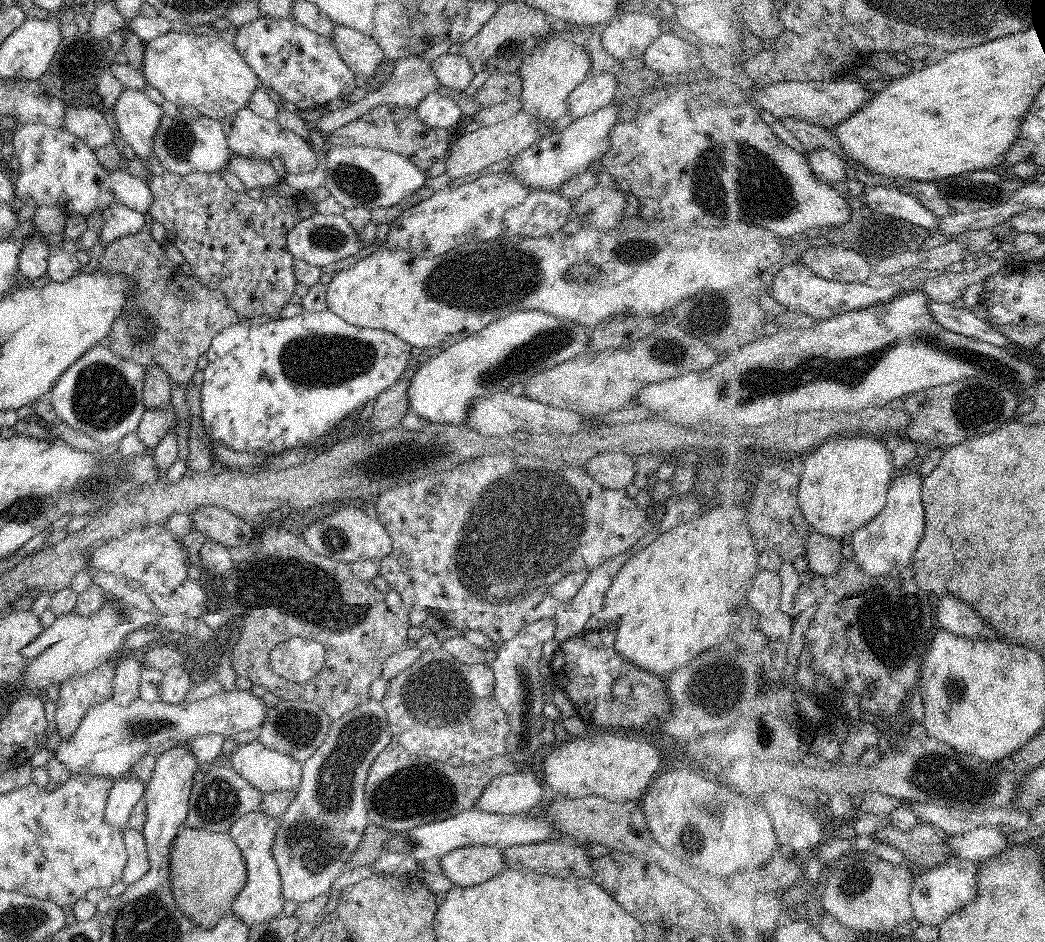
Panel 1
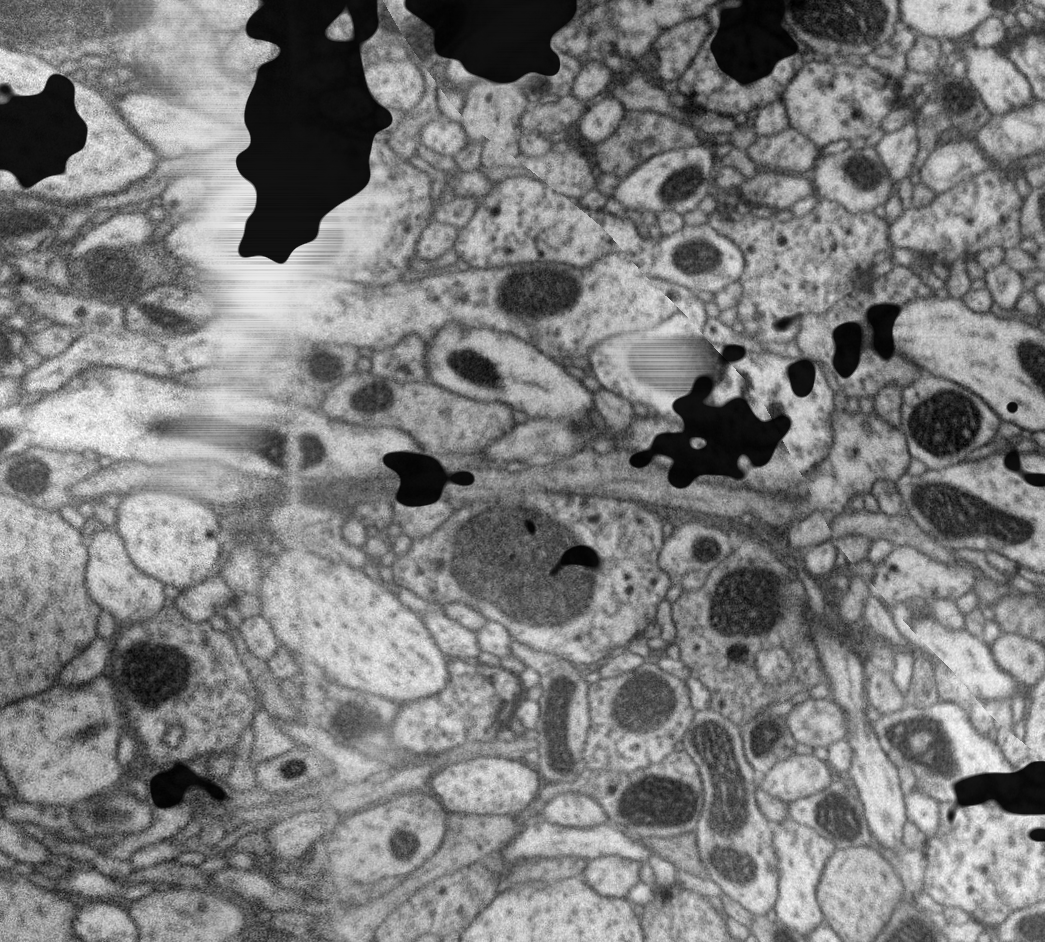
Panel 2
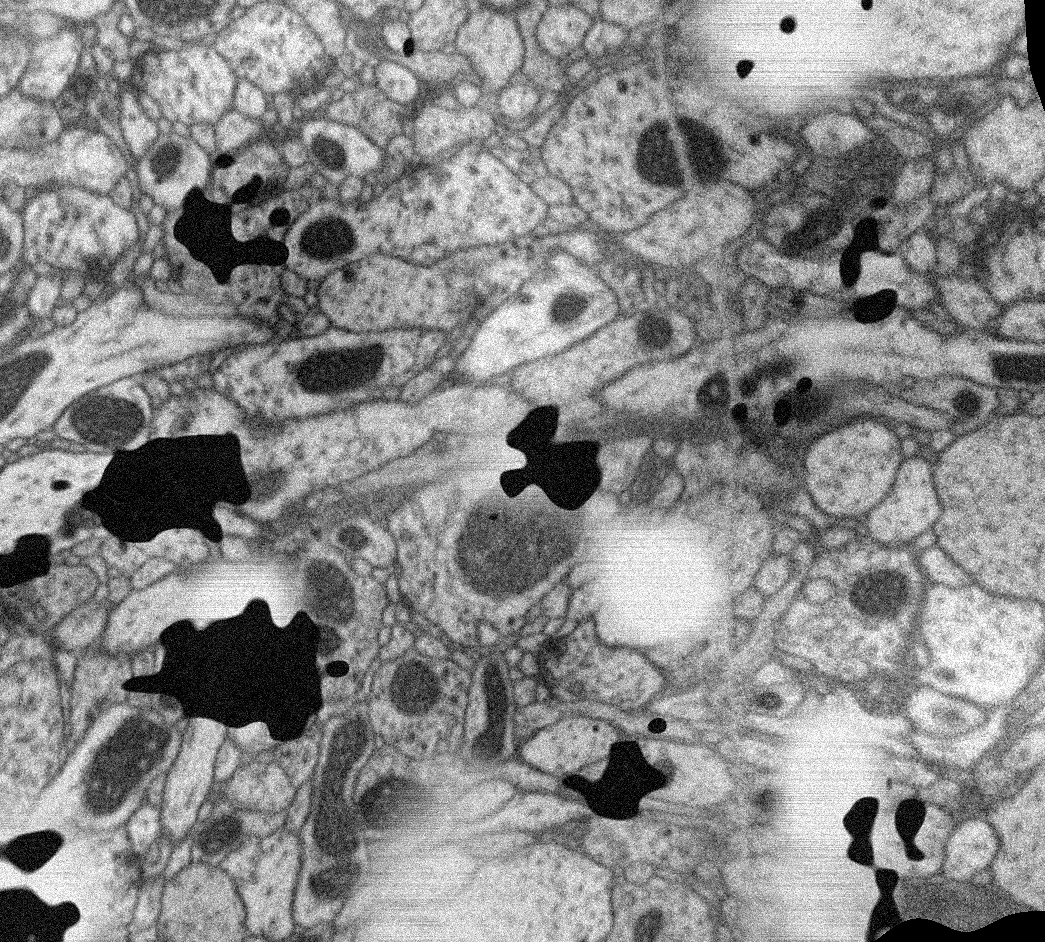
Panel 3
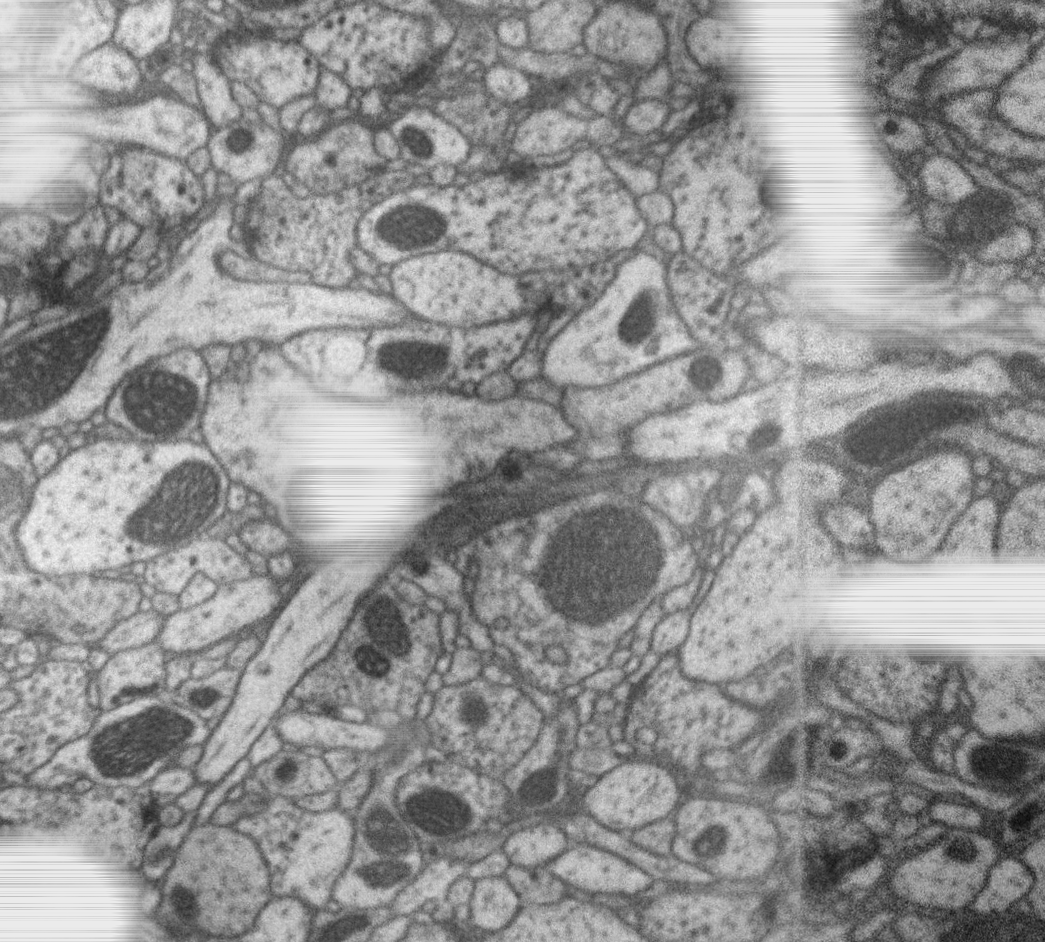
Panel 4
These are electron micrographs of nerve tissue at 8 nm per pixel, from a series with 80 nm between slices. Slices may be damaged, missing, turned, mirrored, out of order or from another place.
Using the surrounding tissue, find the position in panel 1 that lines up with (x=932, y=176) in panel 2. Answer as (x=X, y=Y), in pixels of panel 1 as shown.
(x=100, y=136)

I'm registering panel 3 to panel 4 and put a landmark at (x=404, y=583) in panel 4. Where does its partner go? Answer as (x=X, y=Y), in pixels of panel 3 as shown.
(x=345, y=558)

